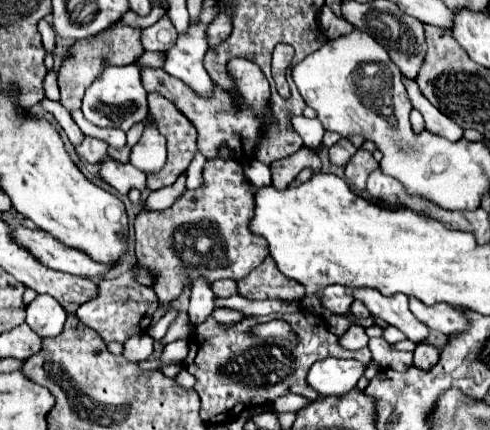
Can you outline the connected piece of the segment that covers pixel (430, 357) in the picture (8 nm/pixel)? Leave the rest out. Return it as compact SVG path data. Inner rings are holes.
M423 343L423 345L417 345L415 353L413 353L413 363L415 367L419 369L431 369L431 365L435 365L439 361L439 349L431 343Z

